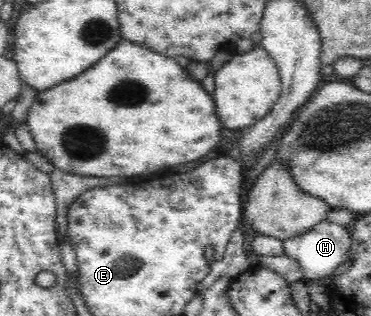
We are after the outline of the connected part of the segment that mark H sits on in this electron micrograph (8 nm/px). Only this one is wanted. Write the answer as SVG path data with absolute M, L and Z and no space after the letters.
M322 221L315 227L305 230L305 233L285 240L284 254L299 264L306 280L325 279L334 272L341 263L347 261L351 247L349 225L339 225L333 222Z

